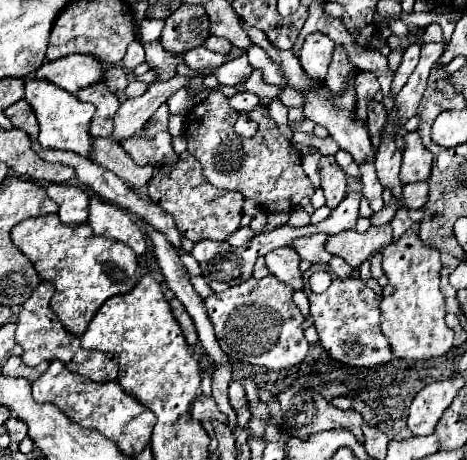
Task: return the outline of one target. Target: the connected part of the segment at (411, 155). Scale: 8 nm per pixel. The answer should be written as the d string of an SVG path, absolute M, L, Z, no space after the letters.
M417 131L405 133L403 139L405 139L405 151L403 151L403 165L401 165L401 181L403 183L427 181L433 153L423 147Z

